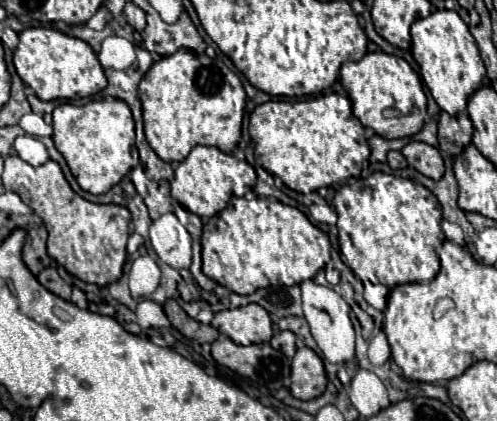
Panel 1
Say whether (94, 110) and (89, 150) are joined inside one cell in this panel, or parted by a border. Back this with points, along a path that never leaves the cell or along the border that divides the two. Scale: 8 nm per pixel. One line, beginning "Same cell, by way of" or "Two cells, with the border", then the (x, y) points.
Same cell, by way of (89, 127)

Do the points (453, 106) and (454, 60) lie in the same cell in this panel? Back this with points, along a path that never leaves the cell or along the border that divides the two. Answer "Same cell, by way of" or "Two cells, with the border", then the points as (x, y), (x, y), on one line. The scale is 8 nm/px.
Same cell, by way of (449, 96)

